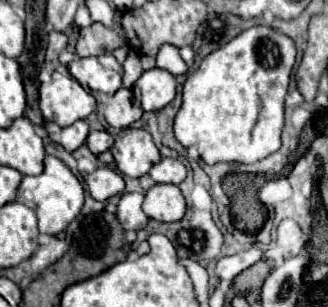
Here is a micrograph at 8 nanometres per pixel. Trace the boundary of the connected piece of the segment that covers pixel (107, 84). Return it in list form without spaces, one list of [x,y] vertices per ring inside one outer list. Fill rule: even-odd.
[[[105,53],[101,57],[75,57],[69,63],[69,73],[83,85],[83,89],[103,91],[113,95],[121,87],[123,65],[113,57],[113,53]]]

